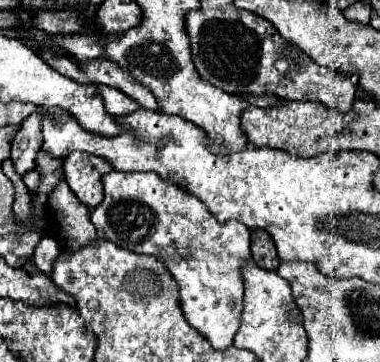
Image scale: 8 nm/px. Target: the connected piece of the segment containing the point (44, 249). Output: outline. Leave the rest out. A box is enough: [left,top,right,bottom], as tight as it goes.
[33,236,61,274]

